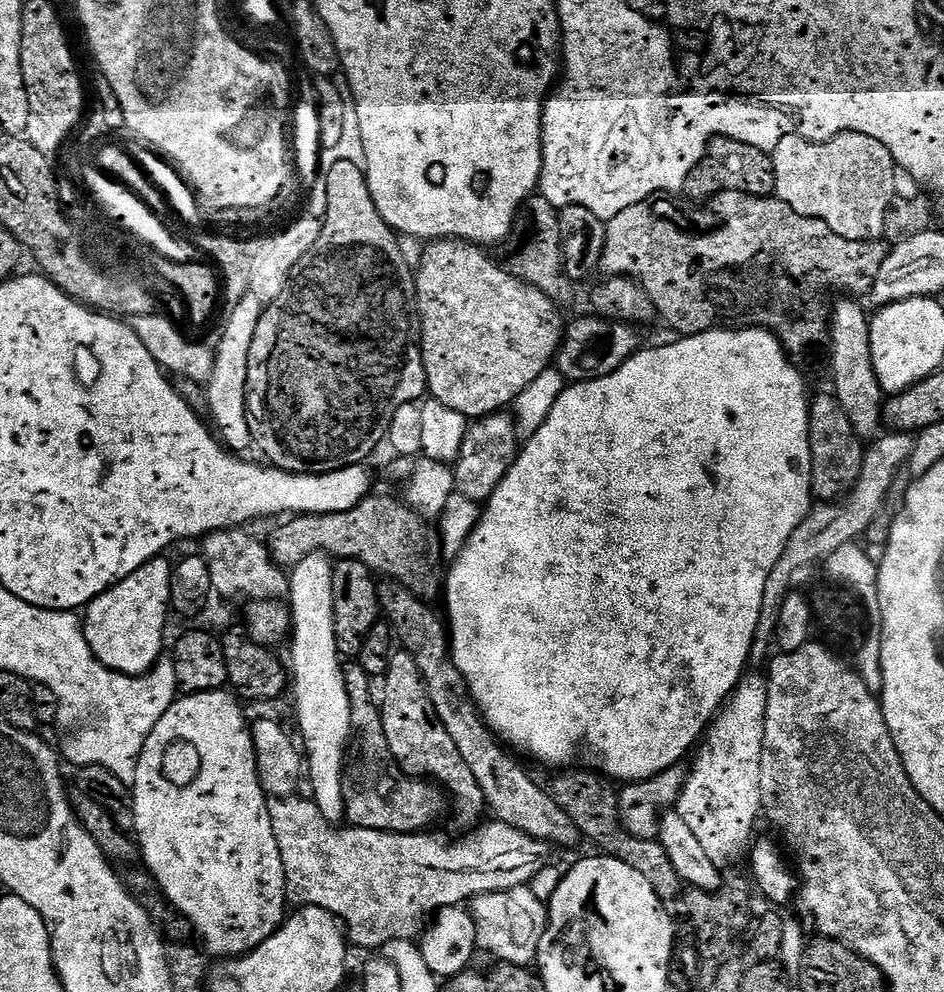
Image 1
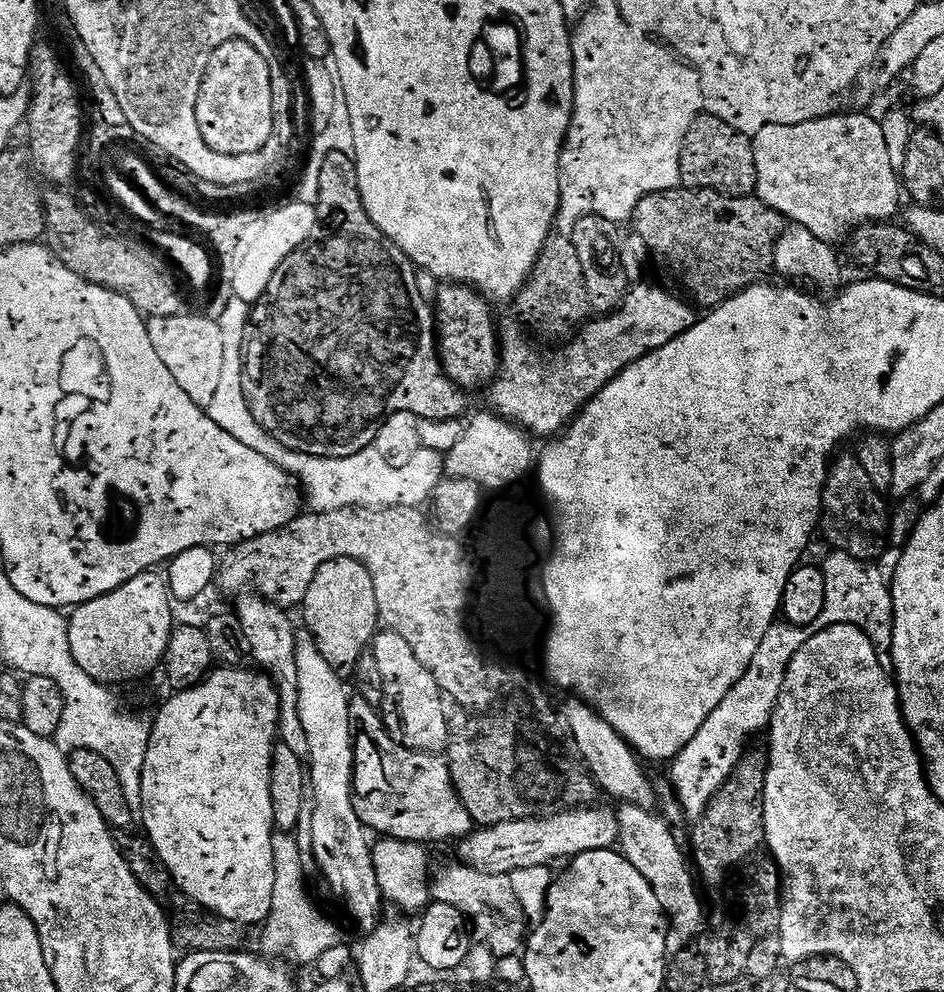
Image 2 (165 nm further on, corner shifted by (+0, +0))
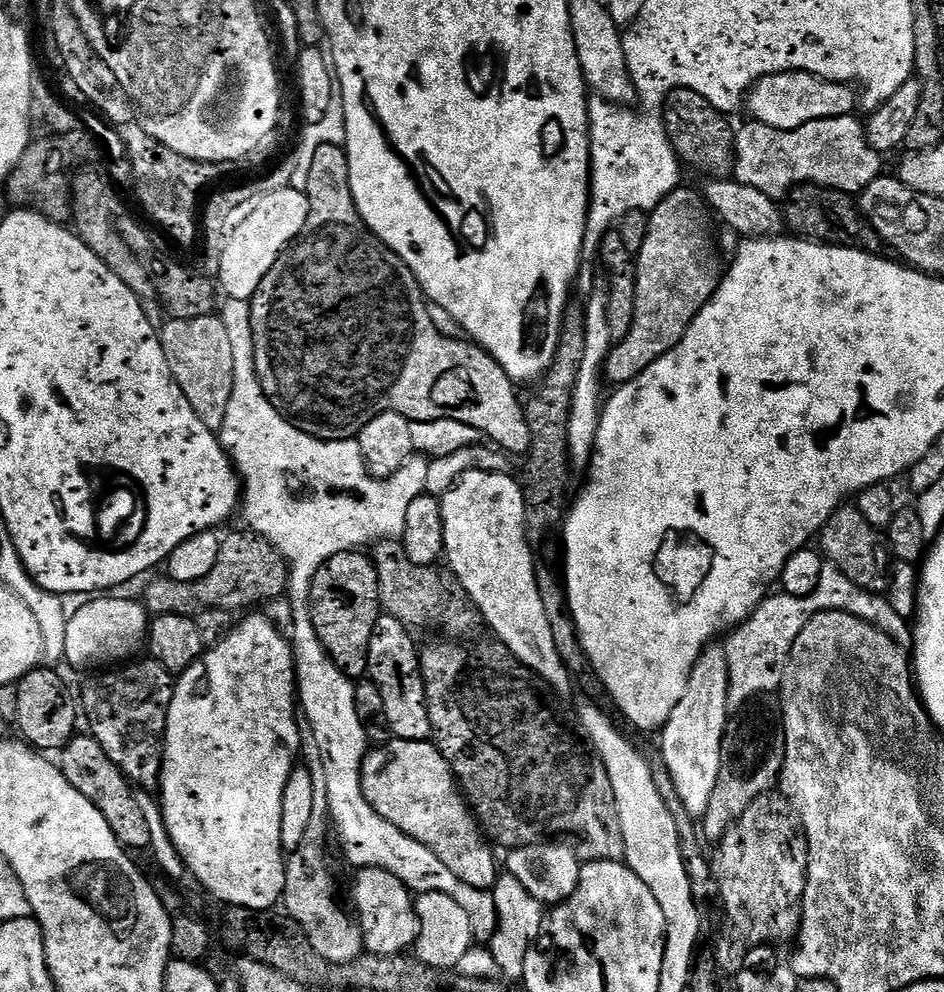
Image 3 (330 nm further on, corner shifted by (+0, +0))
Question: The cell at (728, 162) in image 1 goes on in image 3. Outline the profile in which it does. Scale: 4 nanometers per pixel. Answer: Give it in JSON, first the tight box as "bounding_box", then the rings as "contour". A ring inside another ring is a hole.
{"bounding_box":[662,88,736,180],"contour":[[[673,88],[662,115],[672,147],[685,165],[693,164],[698,171],[705,172],[705,177],[717,180],[727,180],[735,173],[736,132],[728,125],[729,117],[710,106],[702,94],[694,94],[689,88]]]}

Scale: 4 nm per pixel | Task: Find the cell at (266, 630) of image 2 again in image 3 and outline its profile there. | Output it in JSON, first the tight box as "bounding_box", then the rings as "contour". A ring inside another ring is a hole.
{"bounding_box":[282,736,365,963],"contour":[[[311,736],[301,739],[301,759],[309,774],[314,778],[314,806],[310,813],[310,826],[306,826],[306,835],[302,837],[302,846],[291,853],[286,860],[286,886],[282,897],[282,908],[287,915],[302,926],[310,945],[330,963],[349,963],[365,951],[363,931],[352,916],[336,901],[336,872],[332,869],[332,852],[328,849],[328,828],[330,832],[330,813],[328,811],[328,791],[326,790],[326,766],[322,763],[322,752],[318,742]]]}

